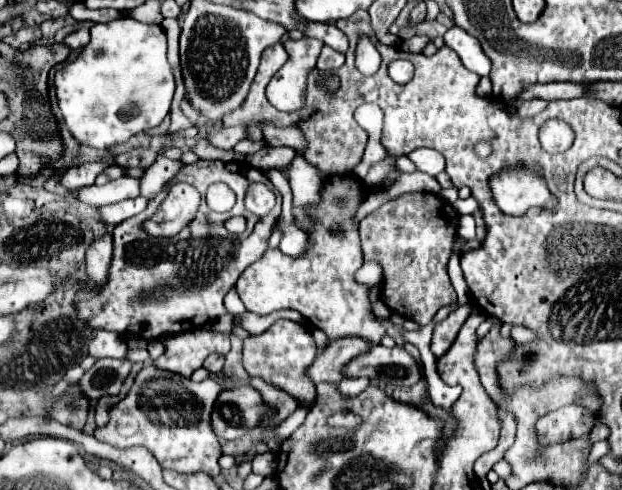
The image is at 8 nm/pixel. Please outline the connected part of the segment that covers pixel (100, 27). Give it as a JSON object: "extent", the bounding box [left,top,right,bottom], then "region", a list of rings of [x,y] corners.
{"extent":[55,16,175,148],"region":[[[131,16],[93,24],[91,42],[73,62],[57,70],[55,92],[67,130],[83,146],[113,148],[139,132],[159,126],[169,114],[175,94],[163,28],[143,24]]]}

